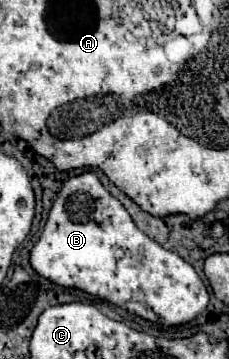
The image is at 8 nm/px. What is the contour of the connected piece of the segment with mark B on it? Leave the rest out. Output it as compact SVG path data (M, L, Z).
M91 171L65 181L29 261L37 275L59 287L81 289L163 327L189 323L209 303L197 271L139 231L125 207Z

